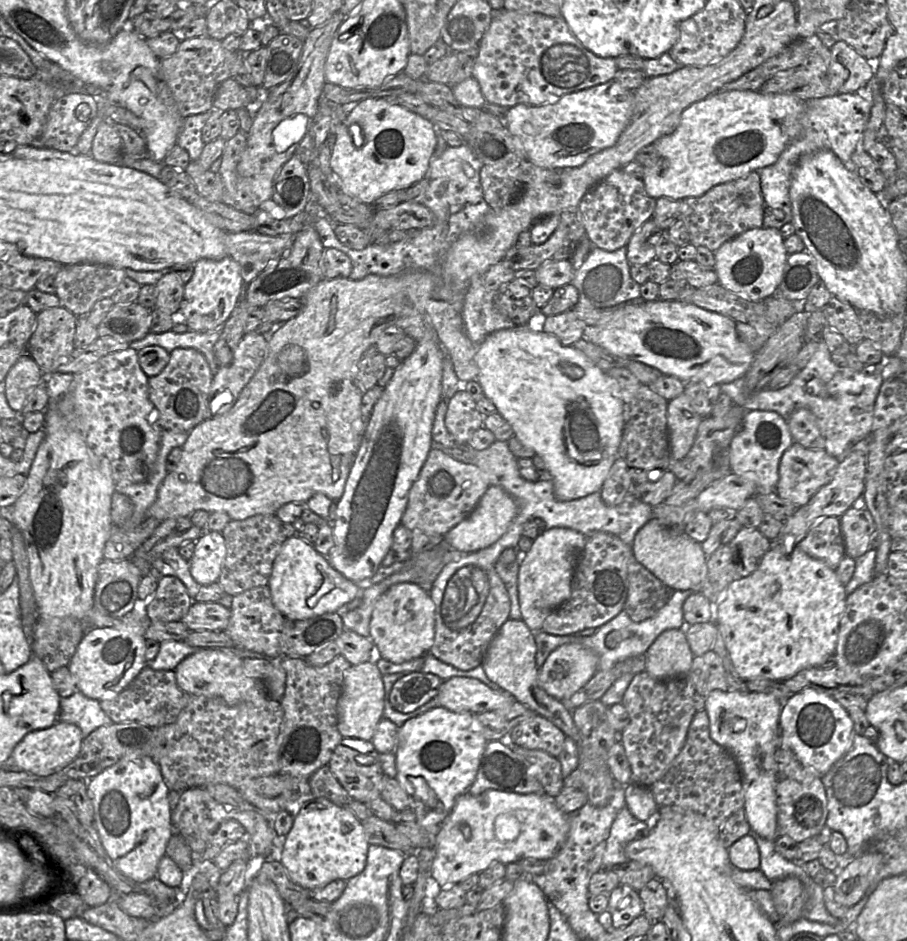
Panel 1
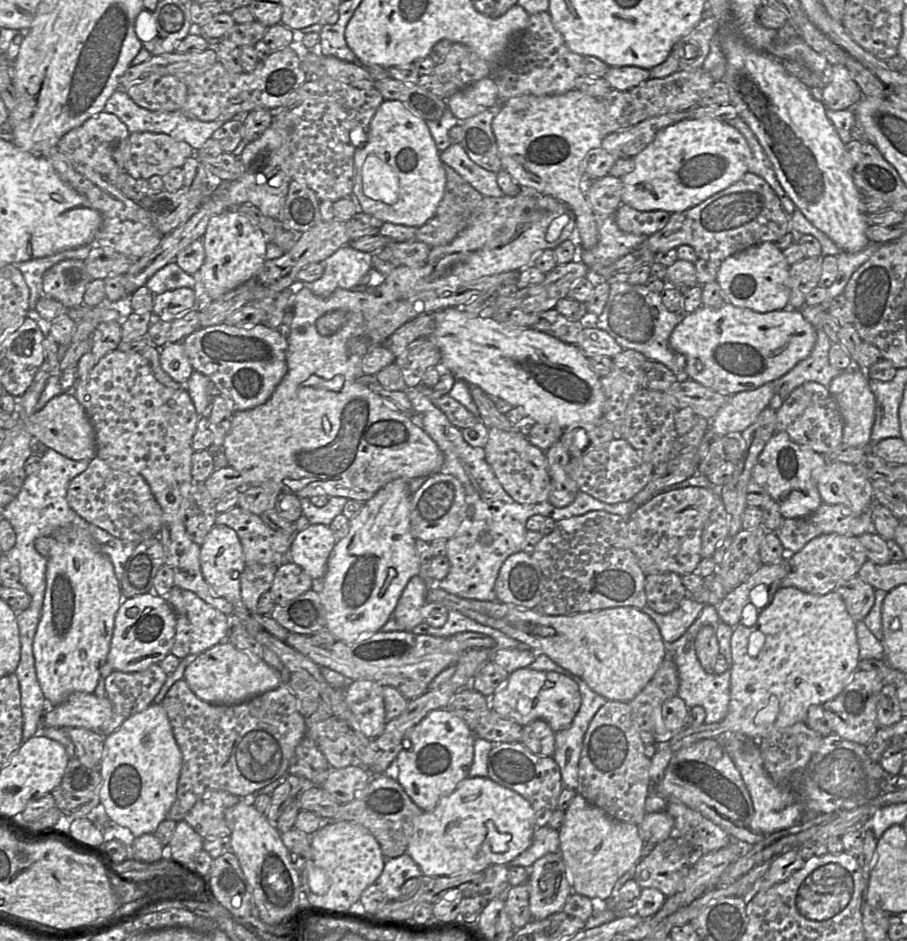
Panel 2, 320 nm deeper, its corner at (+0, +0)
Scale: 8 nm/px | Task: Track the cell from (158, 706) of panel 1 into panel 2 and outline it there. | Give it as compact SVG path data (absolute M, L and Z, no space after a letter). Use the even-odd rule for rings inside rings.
M158 664L140 672L113 671L104 680L107 699L112 705L112 717L101 728L105 736L117 730L124 721L144 711L161 690L167 678Z

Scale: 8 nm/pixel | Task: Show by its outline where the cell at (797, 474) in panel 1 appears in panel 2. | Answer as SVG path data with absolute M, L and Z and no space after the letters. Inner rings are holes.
M828 461L817 487L823 503L842 504L862 512L874 503L871 481L853 464Z

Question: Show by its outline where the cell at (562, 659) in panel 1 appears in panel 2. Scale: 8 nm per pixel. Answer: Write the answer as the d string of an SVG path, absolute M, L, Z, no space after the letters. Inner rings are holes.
M525 667L525 668L520 668L515 670L514 672L510 673L508 675L507 680L505 681L504 684L502 684L495 692L492 696L485 696L488 697L489 699L489 709L492 709L493 711L495 711L497 714L499 714L500 716L502 716L505 719L508 720L512 720L515 723L521 725L521 726L525 726L535 720L543 720L545 722L547 722L549 724L549 726L552 728L552 730L557 733L561 730L564 730L566 728L568 728L570 726L570 724L572 723L577 711L580 708L581 705L581 695L580 695L580 691L579 691L579 687L577 685L577 683L572 680L571 678L569 678L566 675L557 673L557 672L552 672L552 671L537 671L534 670L530 667Z

